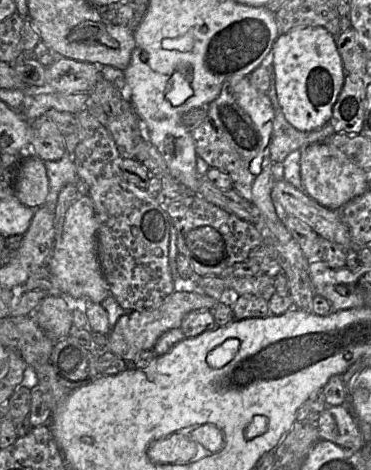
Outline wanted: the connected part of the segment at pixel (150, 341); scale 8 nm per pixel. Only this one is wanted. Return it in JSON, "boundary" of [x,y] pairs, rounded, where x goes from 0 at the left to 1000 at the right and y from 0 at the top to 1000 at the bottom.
{"boundary":[[[469,619],[420,655],[340,664],[329,670],[291,713],[283,745],[318,755],[342,772],[358,772],[377,749],[412,743],[445,706],[485,698],[493,677],[509,664],[539,657],[574,660],[585,645],[585,638],[550,626]]]}

